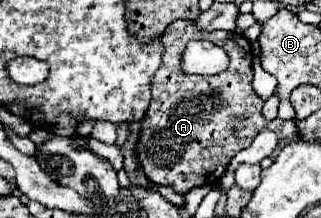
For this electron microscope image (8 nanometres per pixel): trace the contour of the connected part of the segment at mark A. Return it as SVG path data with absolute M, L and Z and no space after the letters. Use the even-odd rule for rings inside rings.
M174 21L162 33L160 41L164 45L162 65L150 81L152 101L150 101L150 107L144 115L144 119L142 119L142 131L140 131L140 139L138 139L138 161L142 163L144 173L152 183L168 185L176 193L186 195L194 187L218 183L220 177L224 175L230 159L238 151L250 147L250 143L254 141L254 137L262 129L274 129L272 127L274 121L266 121L262 117L264 101L252 89L252 57L254 55L252 55L252 45L244 35L224 33L224 31L200 33L200 29L196 29L196 25L192 21ZM192 39L206 39L206 41L222 47L230 57L228 69L218 75L210 75L210 77L182 75L180 73L180 57L182 57L186 43Z

